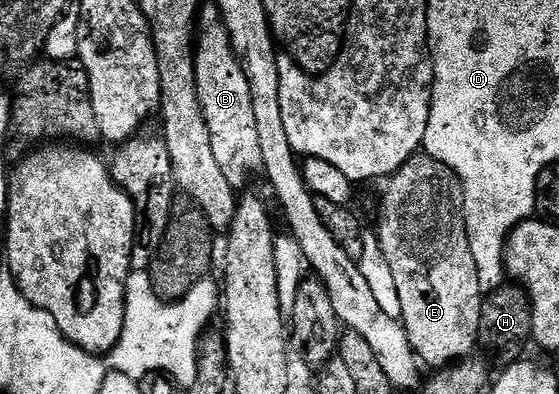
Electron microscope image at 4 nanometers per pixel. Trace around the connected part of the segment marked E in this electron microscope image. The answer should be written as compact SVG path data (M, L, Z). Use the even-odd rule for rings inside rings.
M414 155L384 185L385 194L381 197L375 232L381 245L381 259L387 276L395 283L399 320L418 358L426 366L433 365L434 370L444 369L446 365L470 356L479 345L477 332L483 294L465 226L465 192L457 177L457 170L428 155Z

